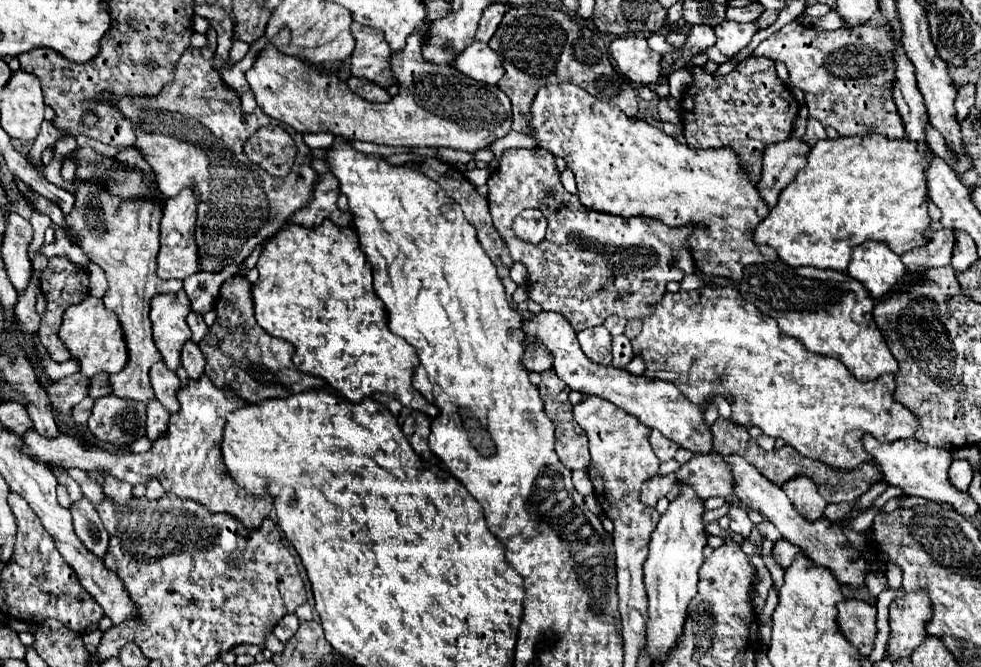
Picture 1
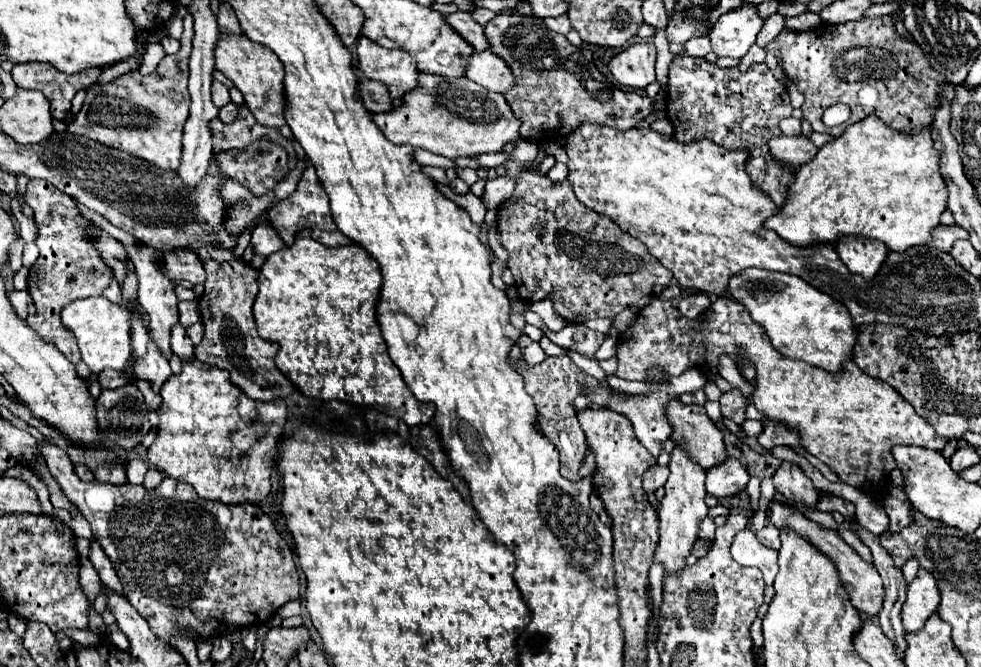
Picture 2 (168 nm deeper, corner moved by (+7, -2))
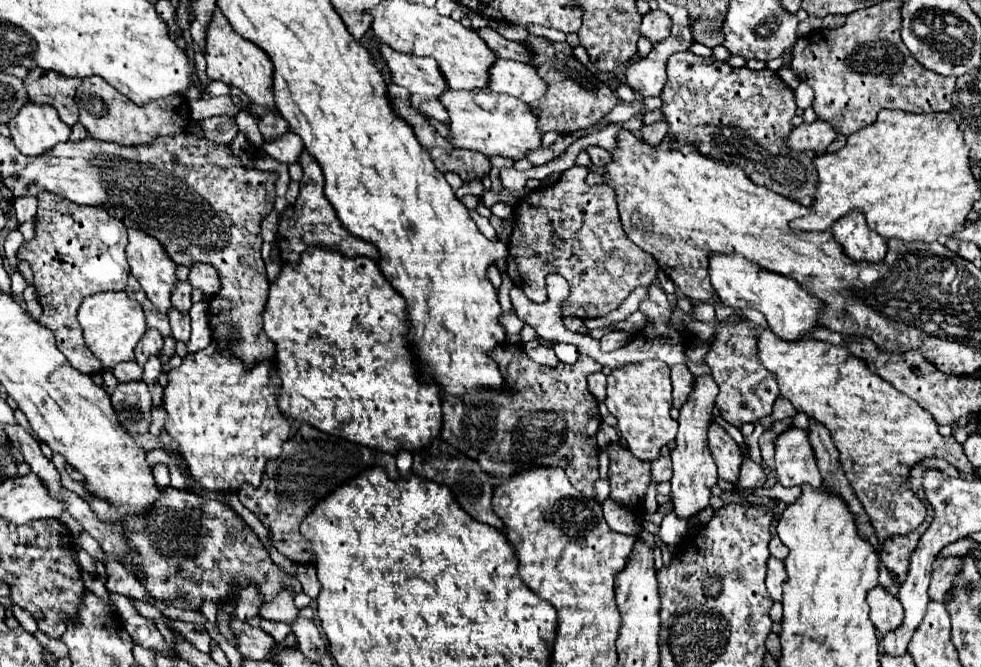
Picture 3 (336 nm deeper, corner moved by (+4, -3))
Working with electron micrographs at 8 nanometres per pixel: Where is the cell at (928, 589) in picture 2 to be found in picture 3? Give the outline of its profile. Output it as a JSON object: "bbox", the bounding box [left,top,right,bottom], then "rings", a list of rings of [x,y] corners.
{"bbox":[929,556,963,602],"rings":[[[949,556],[949,558],[937,558],[941,560],[939,570],[933,570],[931,584],[929,584],[929,598],[941,602],[945,594],[951,590],[951,582],[955,580],[955,572],[961,570],[963,562],[959,556]]]}

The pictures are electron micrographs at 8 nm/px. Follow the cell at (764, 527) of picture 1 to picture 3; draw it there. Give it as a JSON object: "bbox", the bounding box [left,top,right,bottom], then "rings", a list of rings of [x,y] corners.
{"bbox":[769,534,789,560],"rings":[[[775,534],[775,536],[771,536],[769,550],[771,550],[771,556],[775,556],[777,560],[785,560],[785,558],[787,558],[787,554],[789,554],[787,546],[779,540],[779,536],[777,536],[777,534]]]}

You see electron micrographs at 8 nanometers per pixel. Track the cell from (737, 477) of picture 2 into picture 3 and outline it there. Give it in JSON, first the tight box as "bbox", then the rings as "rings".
{"bbox":[737,460,769,488],"rings":[[[745,460],[743,466],[741,466],[741,478],[739,478],[739,484],[737,486],[743,486],[743,488],[761,488],[765,482],[767,482],[769,474],[765,472],[765,468],[753,460]]]}

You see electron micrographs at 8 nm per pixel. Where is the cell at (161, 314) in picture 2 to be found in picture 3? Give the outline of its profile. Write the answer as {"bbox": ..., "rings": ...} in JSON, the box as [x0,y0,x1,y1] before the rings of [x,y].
{"bbox":[127,230,177,312],"rings":[[[127,230],[129,246],[127,246],[127,262],[131,266],[131,274],[139,280],[147,298],[159,312],[167,312],[171,308],[171,290],[177,284],[175,268],[177,264],[167,258],[167,252],[155,238],[143,234],[139,230]]]}

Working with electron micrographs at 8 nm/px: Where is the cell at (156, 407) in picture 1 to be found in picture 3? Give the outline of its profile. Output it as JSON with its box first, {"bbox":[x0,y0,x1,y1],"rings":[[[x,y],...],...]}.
{"bbox":[143,356,161,382],"rings":[[[153,356],[151,360],[145,362],[145,372],[143,372],[143,382],[157,382],[161,374],[161,362],[157,356]]]}

